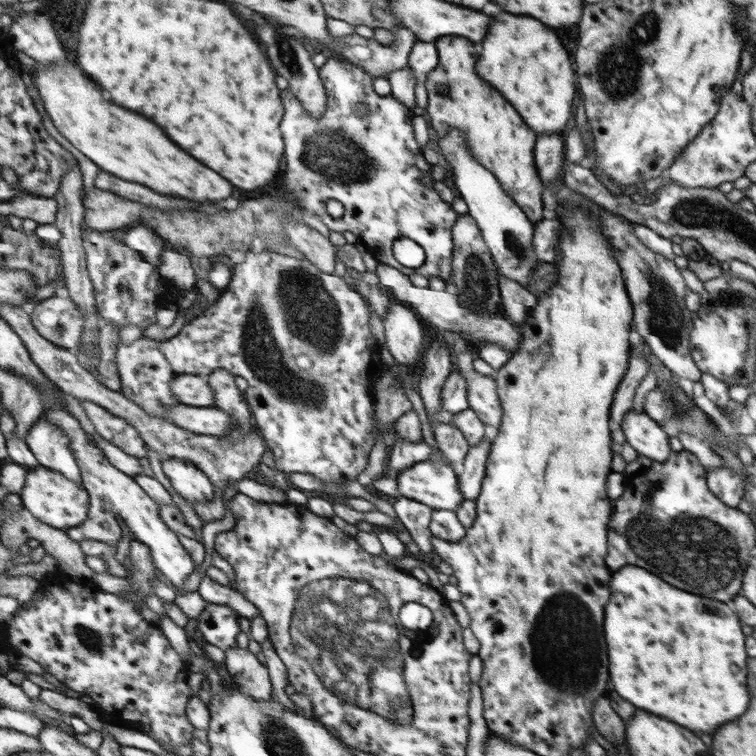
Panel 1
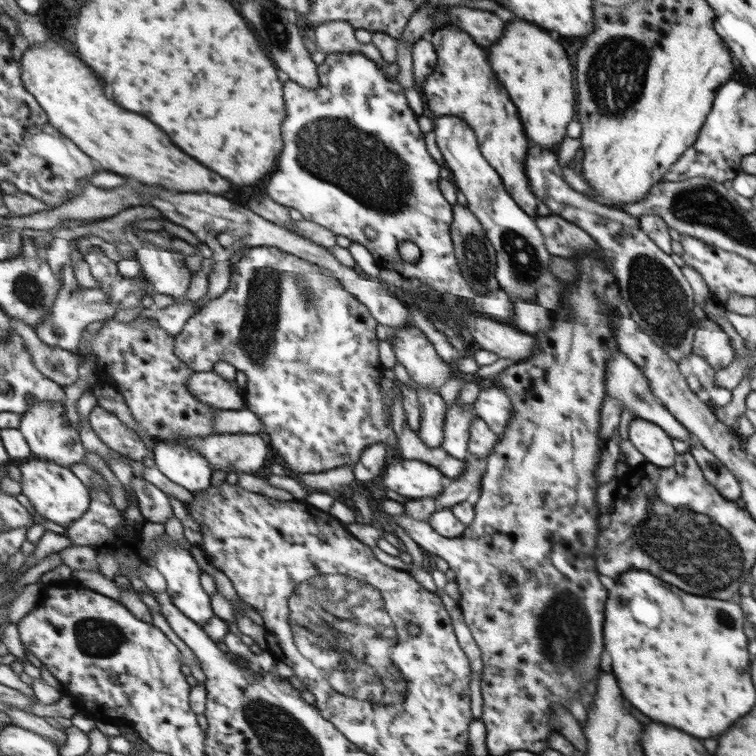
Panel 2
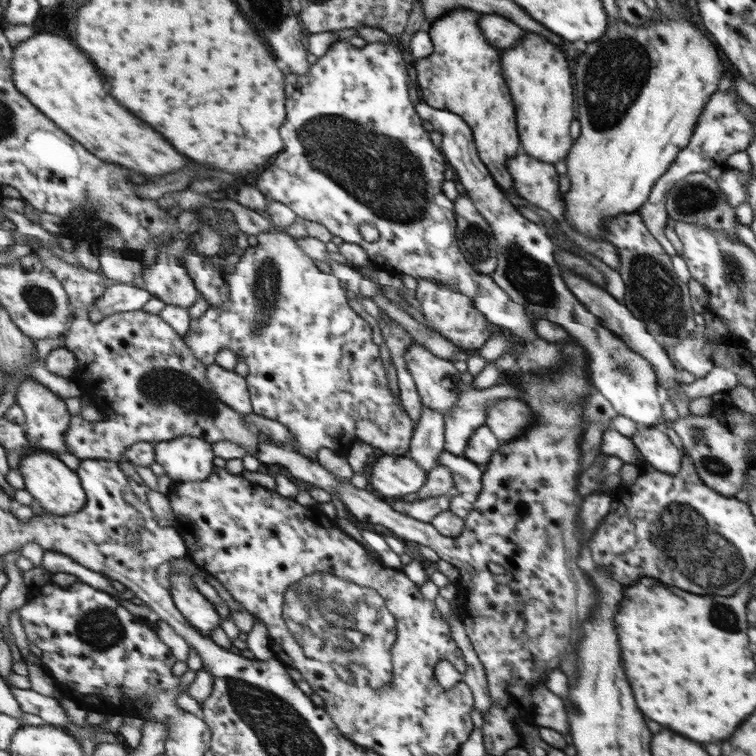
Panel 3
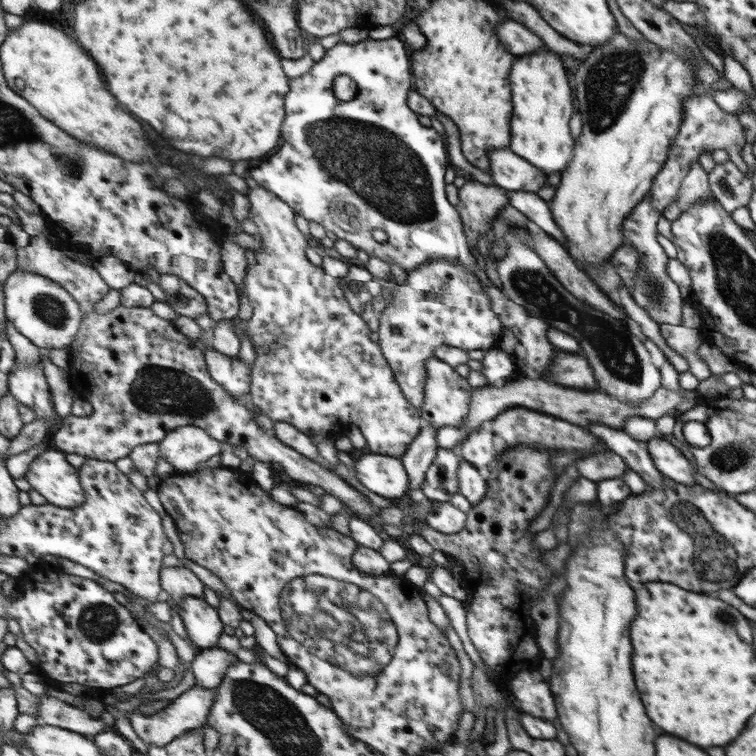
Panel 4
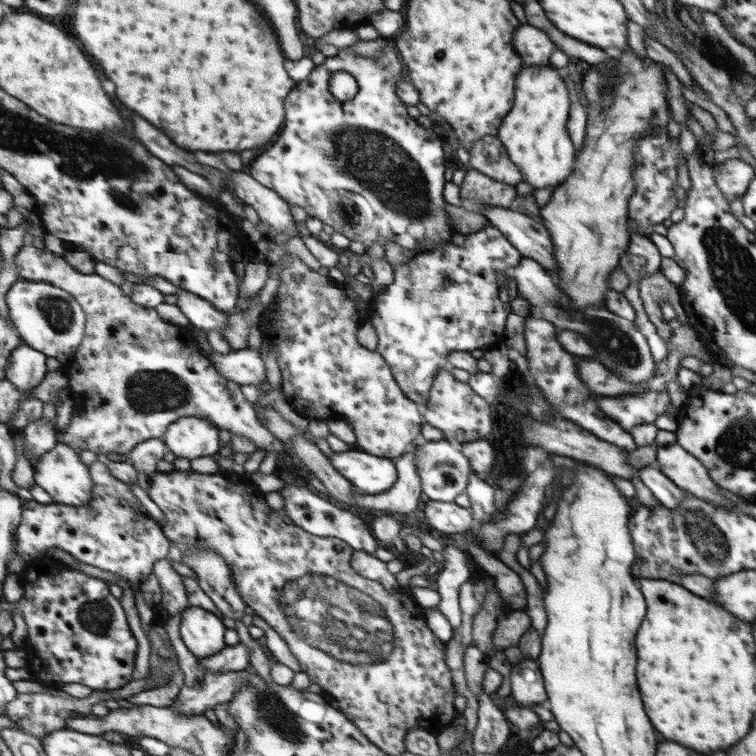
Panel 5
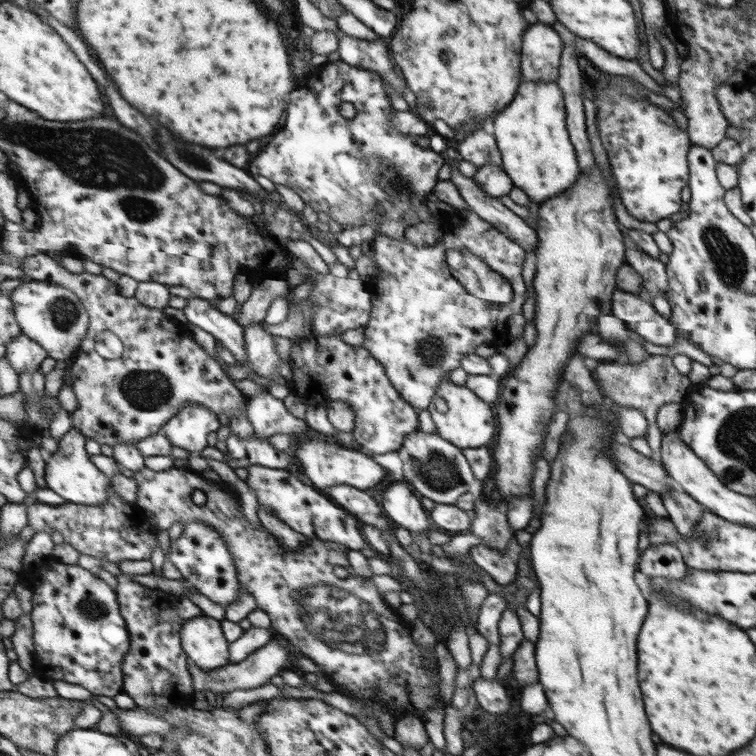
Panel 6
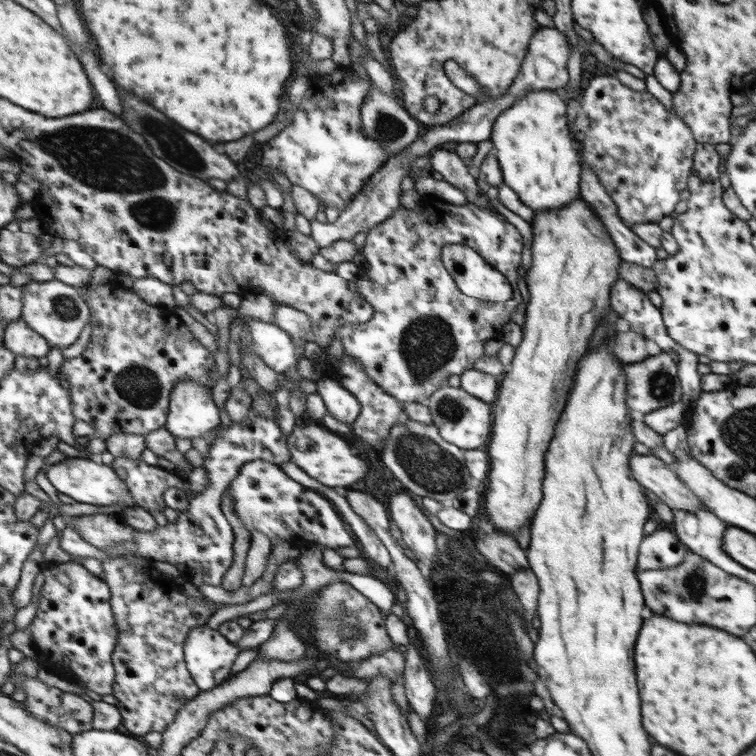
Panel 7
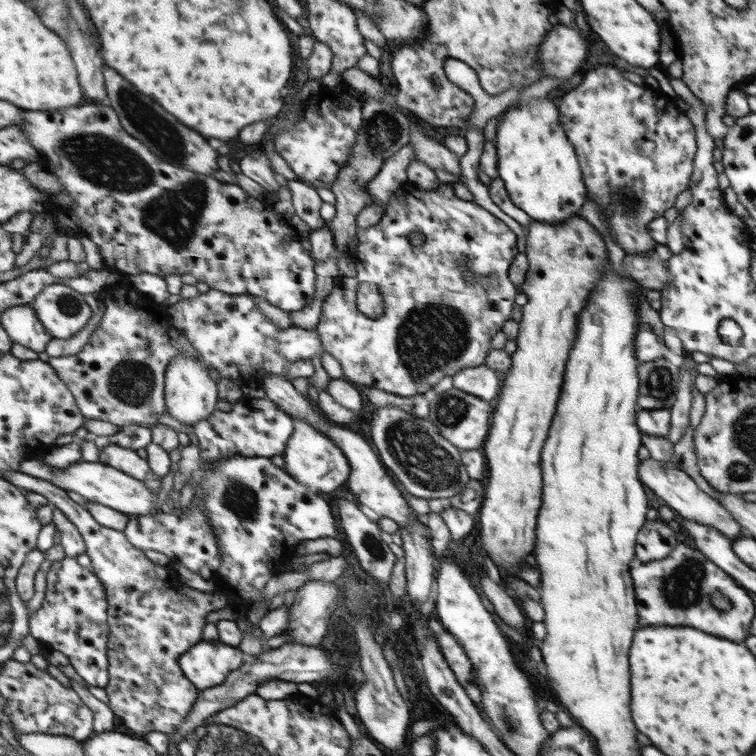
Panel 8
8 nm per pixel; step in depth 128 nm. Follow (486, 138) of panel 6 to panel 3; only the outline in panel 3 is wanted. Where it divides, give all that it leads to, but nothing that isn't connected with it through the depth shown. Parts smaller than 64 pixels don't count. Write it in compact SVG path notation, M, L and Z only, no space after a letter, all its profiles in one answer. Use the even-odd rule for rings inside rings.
M519 152L507 161L506 169L520 198L546 210L556 221L566 220L563 194L558 191L559 175L553 165Z

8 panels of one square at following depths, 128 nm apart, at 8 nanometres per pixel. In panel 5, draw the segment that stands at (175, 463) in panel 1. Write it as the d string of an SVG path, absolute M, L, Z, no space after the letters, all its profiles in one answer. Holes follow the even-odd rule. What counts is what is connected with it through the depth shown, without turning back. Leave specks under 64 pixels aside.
M183 417L174 422L164 441L173 455L188 460L213 456L221 450L219 428L197 417Z

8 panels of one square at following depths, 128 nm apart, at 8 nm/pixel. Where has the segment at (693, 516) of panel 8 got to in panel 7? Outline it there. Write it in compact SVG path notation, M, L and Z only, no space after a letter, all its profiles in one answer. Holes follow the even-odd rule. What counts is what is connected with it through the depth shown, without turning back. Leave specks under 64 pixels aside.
M630 454L630 474L655 499L684 511L705 509L702 502L679 480L671 465L654 455Z

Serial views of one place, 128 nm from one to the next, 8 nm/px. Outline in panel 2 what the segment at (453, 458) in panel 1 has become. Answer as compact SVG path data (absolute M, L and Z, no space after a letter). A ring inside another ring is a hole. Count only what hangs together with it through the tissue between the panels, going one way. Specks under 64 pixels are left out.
M452 404L444 414L443 434L440 447L449 456L464 460L469 453L470 420L475 416L473 406Z

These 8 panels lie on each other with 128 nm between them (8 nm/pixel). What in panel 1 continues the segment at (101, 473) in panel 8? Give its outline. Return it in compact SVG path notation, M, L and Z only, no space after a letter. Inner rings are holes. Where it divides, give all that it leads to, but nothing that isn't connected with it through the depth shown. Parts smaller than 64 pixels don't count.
M41 464L37 468L29 469L26 479L27 482L20 495L24 508L37 518L64 531L81 526L87 520L89 494L84 486L79 486L60 472L55 472Z

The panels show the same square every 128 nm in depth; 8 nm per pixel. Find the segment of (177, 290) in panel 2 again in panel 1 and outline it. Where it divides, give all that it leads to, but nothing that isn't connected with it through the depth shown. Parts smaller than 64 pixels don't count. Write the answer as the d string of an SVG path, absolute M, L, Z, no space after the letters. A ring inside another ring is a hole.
M137 225L124 231L122 236L124 243L129 248L139 251L147 262L153 263L160 268L162 252L167 247L163 239L158 236L154 229Z

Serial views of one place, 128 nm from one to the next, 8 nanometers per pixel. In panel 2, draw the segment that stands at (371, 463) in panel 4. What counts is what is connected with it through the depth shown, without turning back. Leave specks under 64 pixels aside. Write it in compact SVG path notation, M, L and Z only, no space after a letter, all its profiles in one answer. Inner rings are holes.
M393 459L382 469L382 484L408 500L437 498L443 493L446 478L434 466L420 460Z

